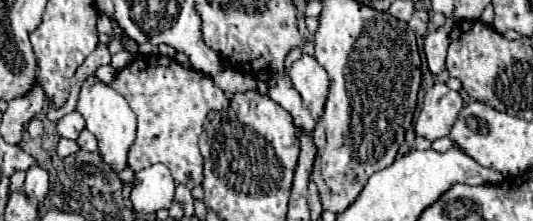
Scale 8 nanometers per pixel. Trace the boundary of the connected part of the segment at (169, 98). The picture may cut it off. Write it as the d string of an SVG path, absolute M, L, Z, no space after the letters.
M138 54L130 66L116 72L112 86L126 98L138 118L138 132L134 146L130 146L128 166L138 172L150 164L162 162L178 184L184 184L190 190L200 184L204 178L202 154L198 150L202 124L210 110L228 106L226 94L210 80L210 76L194 68L182 68L174 58L162 54Z

